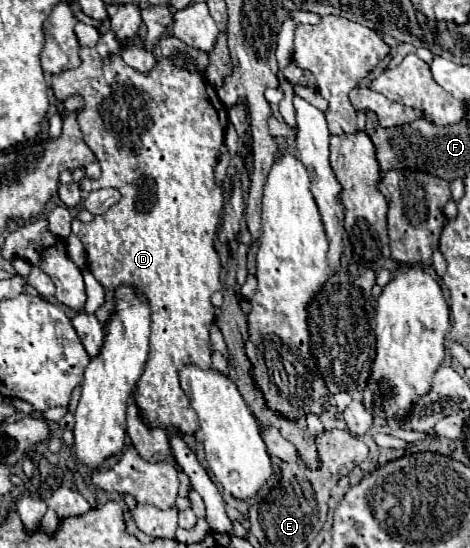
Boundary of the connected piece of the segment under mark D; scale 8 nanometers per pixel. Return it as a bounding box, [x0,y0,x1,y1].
[51,31,229,435]

